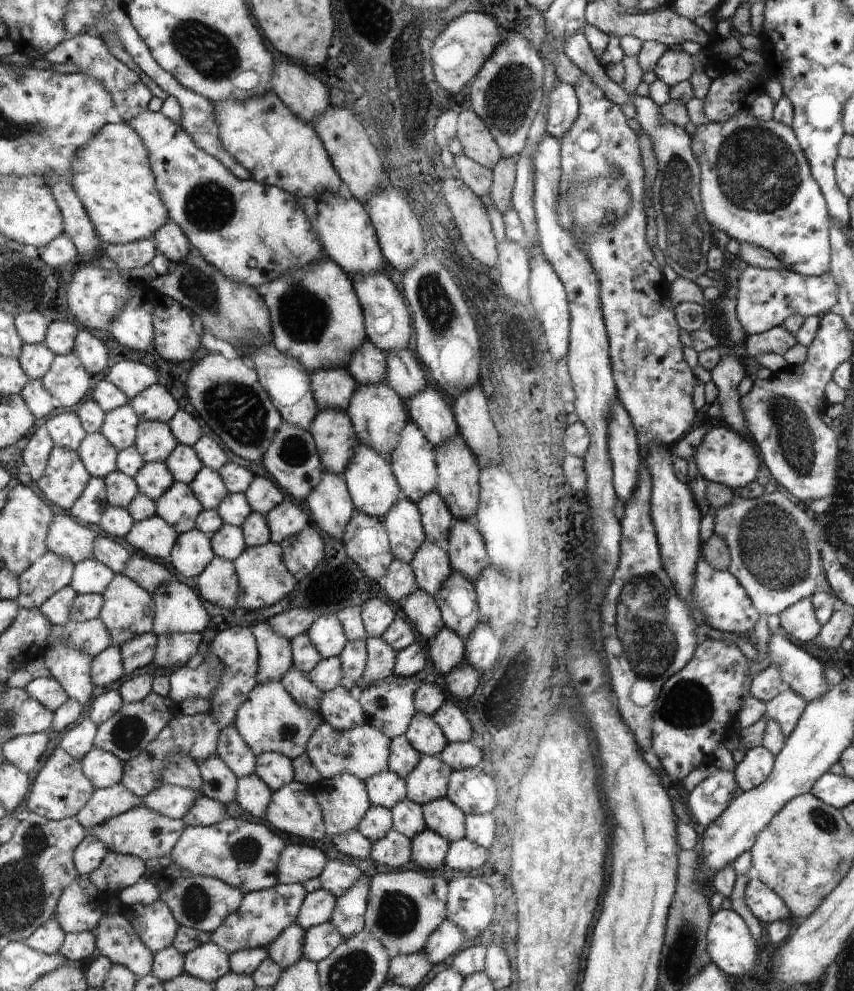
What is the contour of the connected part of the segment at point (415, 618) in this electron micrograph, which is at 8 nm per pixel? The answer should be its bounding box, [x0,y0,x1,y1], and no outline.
[399,589,445,642]

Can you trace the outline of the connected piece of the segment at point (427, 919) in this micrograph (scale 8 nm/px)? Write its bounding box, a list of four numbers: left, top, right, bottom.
[364,870,448,958]

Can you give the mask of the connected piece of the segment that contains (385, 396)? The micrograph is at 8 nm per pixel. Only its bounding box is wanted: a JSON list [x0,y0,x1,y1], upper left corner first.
[344,382,409,459]

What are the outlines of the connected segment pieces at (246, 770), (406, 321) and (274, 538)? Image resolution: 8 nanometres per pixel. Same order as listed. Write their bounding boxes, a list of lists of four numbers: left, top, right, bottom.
[[218,725,258,778],[351,273,412,354],[267,495,308,544]]

